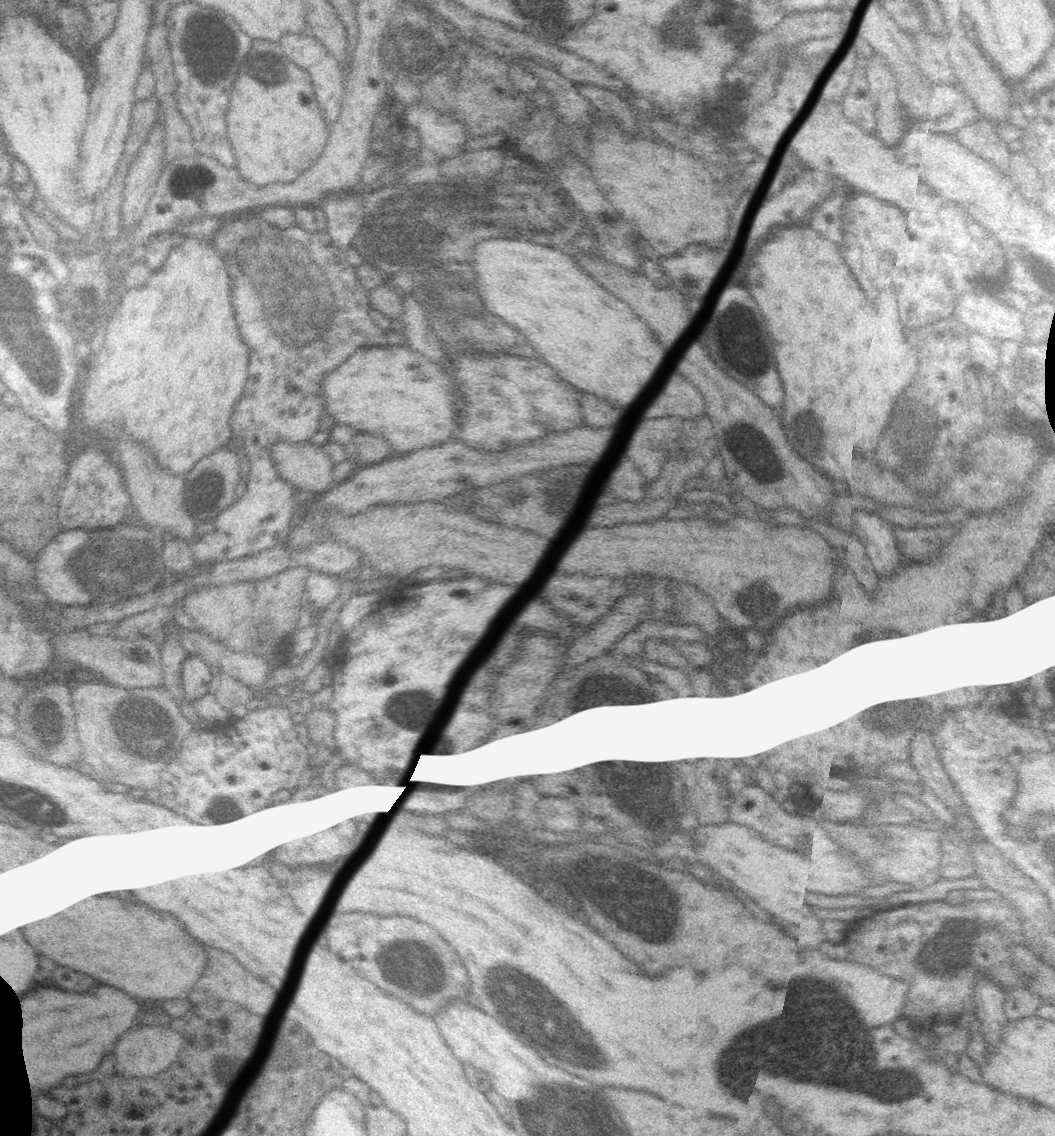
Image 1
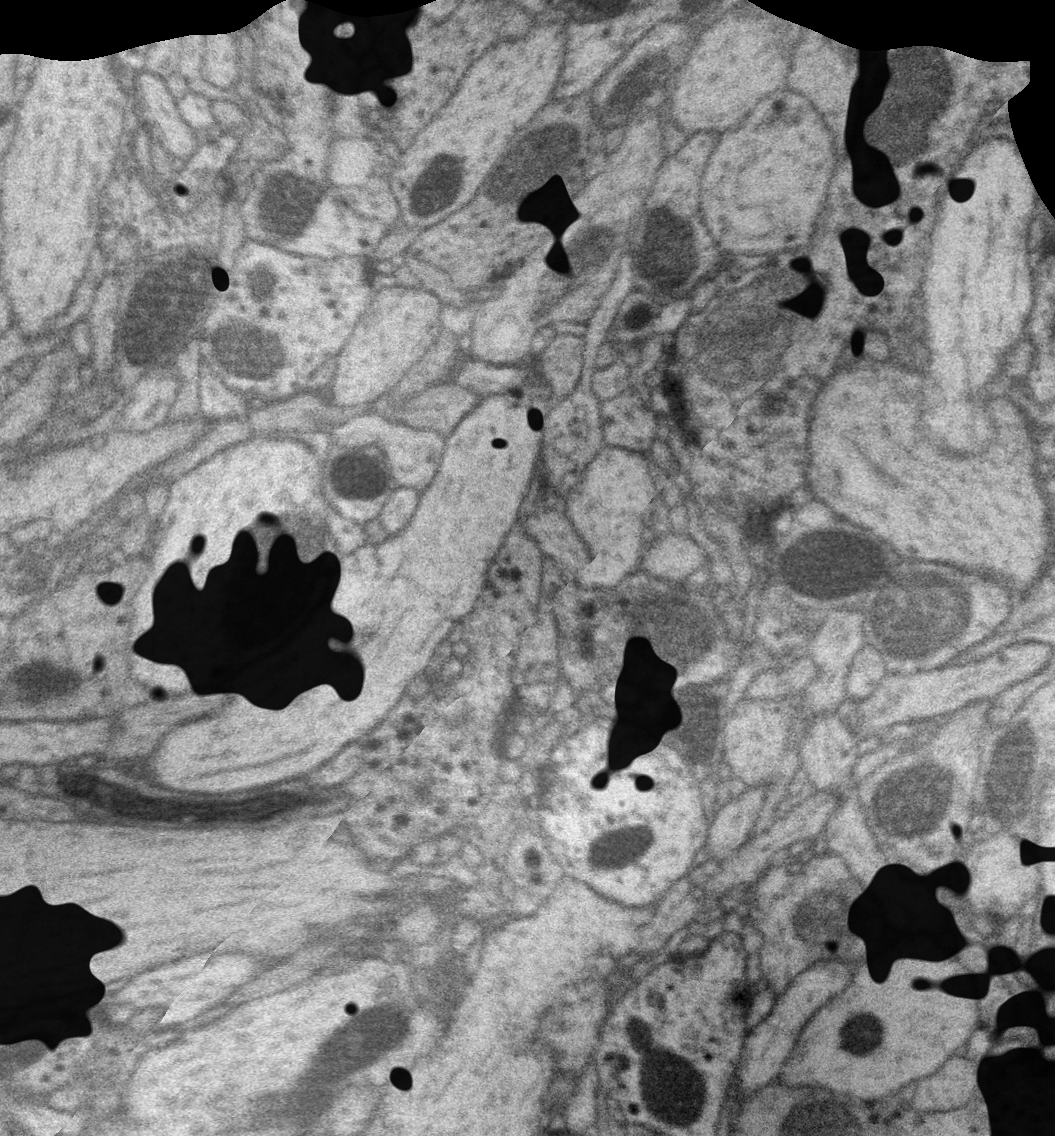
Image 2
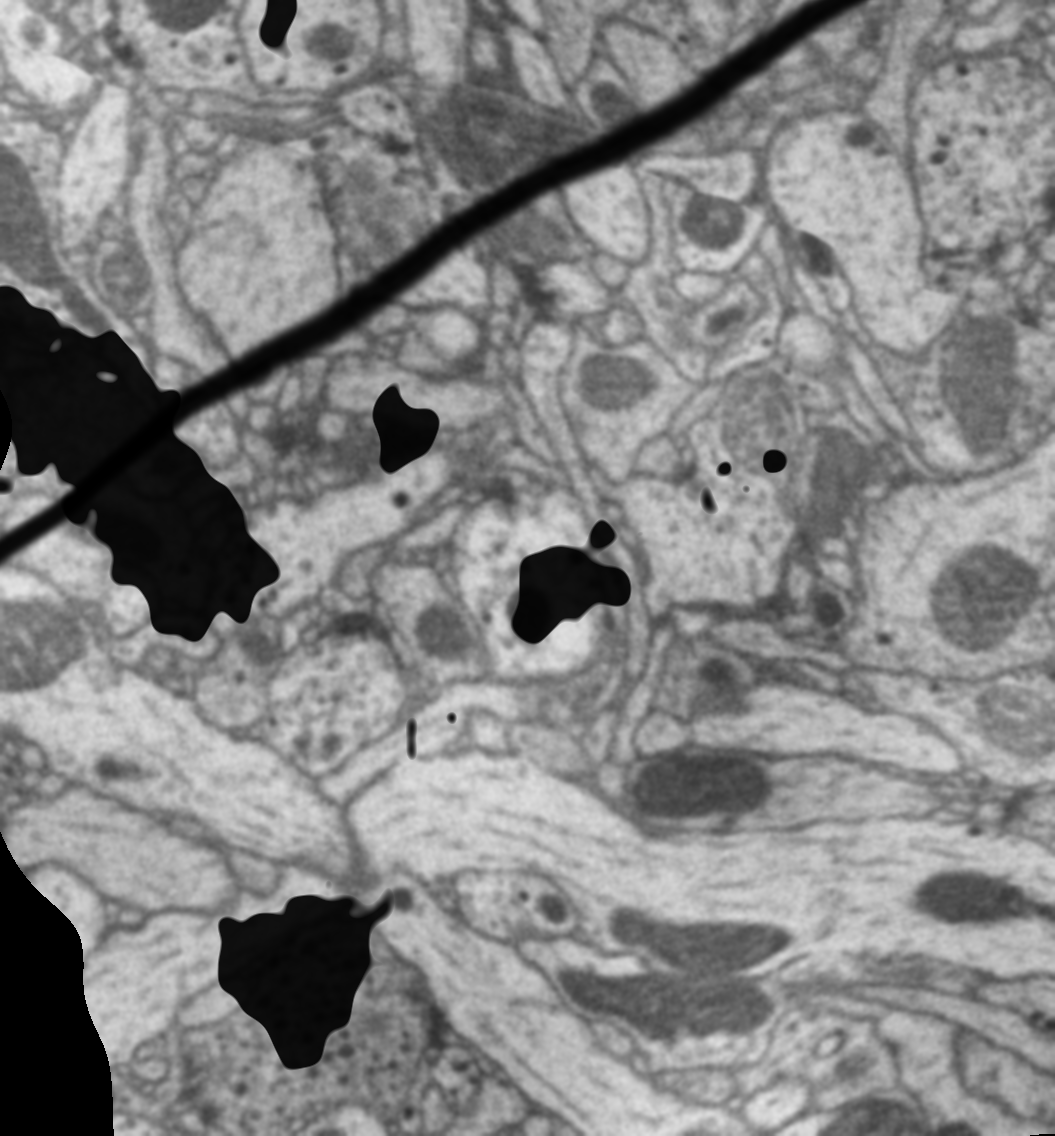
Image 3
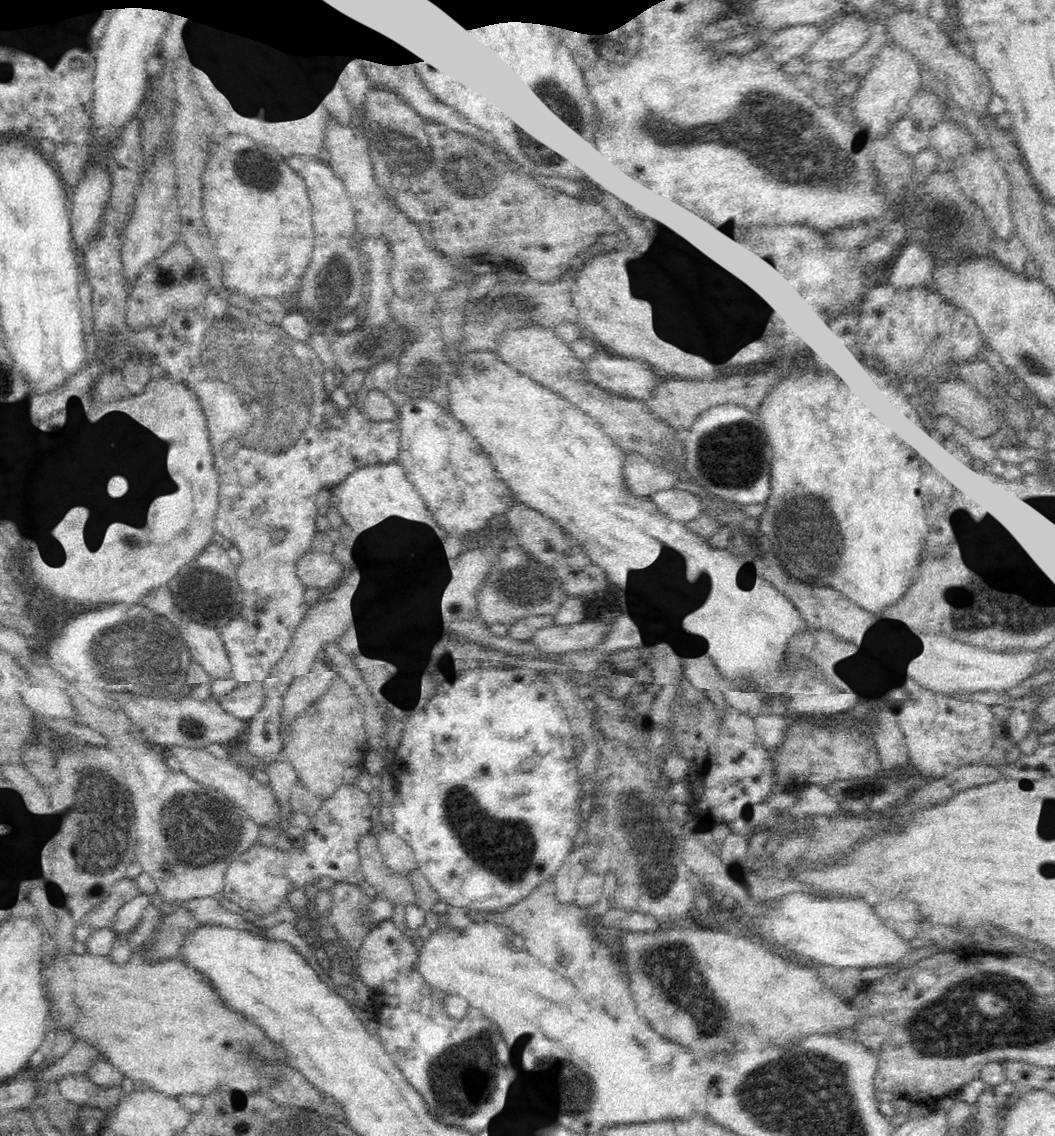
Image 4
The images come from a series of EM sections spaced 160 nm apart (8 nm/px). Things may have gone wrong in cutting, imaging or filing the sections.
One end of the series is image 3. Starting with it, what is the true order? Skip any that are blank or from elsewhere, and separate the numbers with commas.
3, 1, 4, 2

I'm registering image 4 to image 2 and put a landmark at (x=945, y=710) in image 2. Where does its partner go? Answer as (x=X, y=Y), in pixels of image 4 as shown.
(x=162, y=749)

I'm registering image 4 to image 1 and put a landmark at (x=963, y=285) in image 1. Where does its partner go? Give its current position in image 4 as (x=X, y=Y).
(x=981, y=399)

